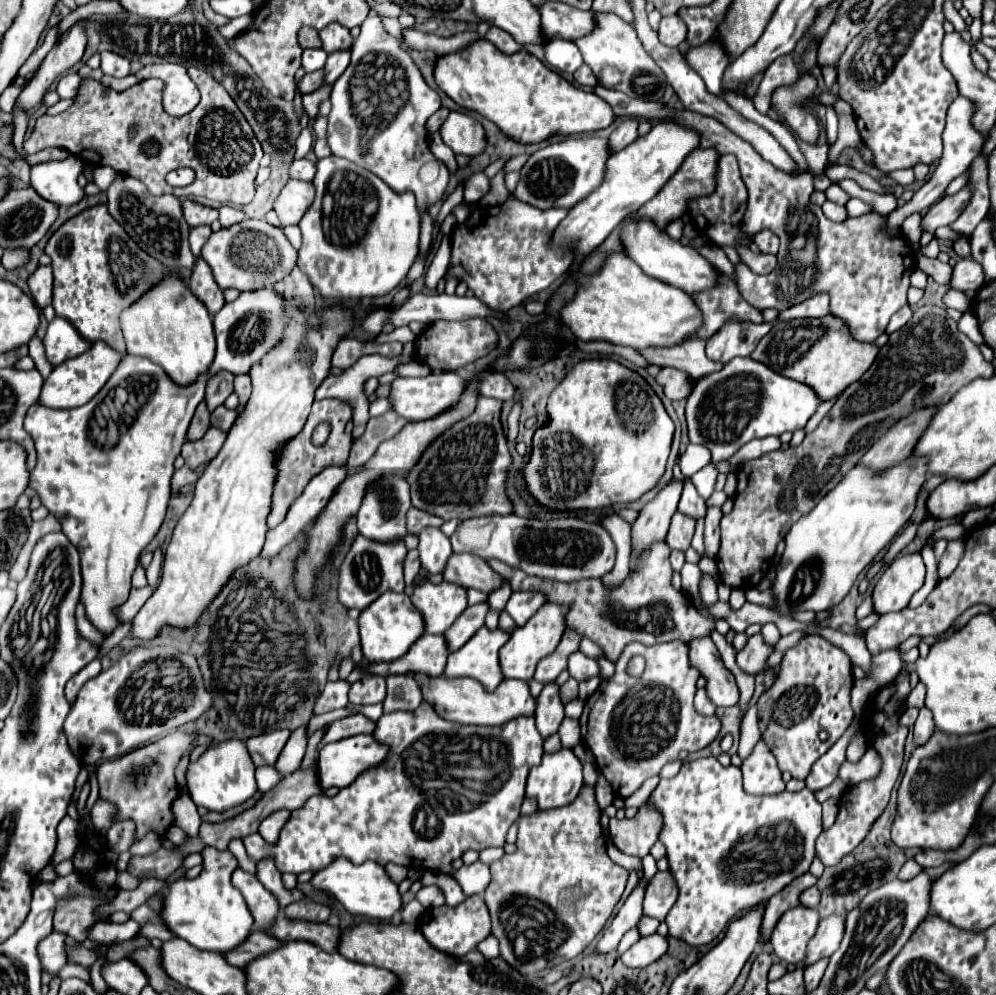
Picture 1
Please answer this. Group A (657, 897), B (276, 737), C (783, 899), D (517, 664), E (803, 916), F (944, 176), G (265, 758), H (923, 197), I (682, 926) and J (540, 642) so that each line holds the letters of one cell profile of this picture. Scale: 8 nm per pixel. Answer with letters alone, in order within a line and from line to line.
A
B G
C
D J
E
F H
I

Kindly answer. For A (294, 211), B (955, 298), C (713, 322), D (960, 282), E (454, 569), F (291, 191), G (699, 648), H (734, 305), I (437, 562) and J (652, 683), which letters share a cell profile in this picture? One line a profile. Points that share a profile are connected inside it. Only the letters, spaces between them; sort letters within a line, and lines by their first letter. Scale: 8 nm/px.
A F
B
C H
D
E
G
I
J

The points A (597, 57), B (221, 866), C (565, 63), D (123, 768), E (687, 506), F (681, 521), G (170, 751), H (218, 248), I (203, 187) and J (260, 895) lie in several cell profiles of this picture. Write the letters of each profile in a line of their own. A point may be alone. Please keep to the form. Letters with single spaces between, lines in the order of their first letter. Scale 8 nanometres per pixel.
A
B
C
D G
E
F
H
I
J

